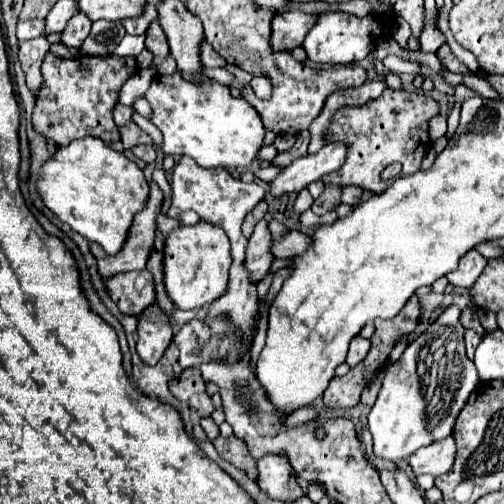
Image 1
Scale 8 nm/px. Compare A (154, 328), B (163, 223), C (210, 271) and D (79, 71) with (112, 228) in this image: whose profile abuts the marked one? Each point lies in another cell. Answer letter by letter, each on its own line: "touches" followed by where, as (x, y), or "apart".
A: apart
B: apart
C: apart
D: touches (84, 137)

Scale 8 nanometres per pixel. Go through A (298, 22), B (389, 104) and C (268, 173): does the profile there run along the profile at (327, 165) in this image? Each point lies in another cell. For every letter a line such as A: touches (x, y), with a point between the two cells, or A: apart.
A: apart
B: touches (345, 156)
C: touches (278, 175)

